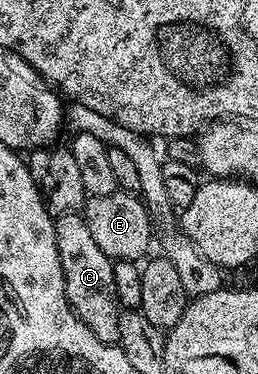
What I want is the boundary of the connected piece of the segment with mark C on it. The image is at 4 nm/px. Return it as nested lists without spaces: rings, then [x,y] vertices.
[[[63,212],[54,216],[56,246],[60,250],[60,266],[64,270],[64,290],[72,310],[105,344],[118,344],[120,334],[120,305],[116,294],[114,277],[115,261],[109,260],[96,246],[88,231],[85,215],[77,212]]]

